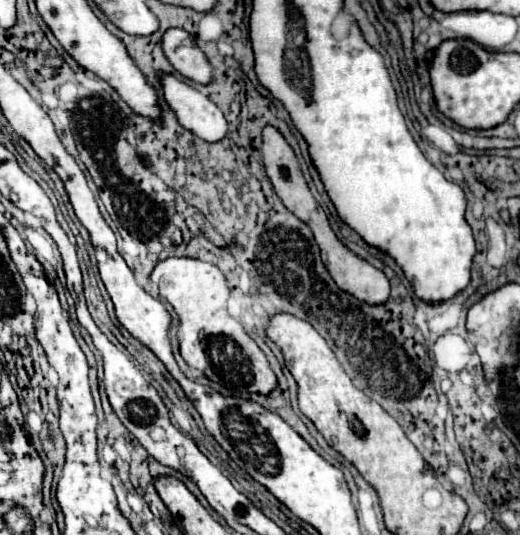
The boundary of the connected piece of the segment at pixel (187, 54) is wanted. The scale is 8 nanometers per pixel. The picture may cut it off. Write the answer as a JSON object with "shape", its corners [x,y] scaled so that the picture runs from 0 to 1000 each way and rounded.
{"shape":[[[352,54],[317,58],[313,92],[333,129],[352,144],[387,159],[402,159],[410,151],[410,121],[360,58]]]}

